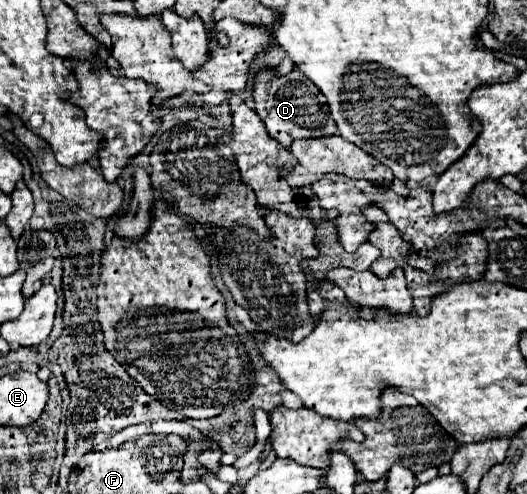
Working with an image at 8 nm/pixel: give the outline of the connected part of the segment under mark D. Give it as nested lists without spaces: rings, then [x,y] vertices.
[[[264,68],[256,72],[252,94],[256,114],[260,114],[260,118],[264,120],[268,134],[282,146],[290,146],[290,142],[296,138],[318,138],[336,134],[336,124],[330,116],[326,98],[302,72],[278,76],[276,68]]]

